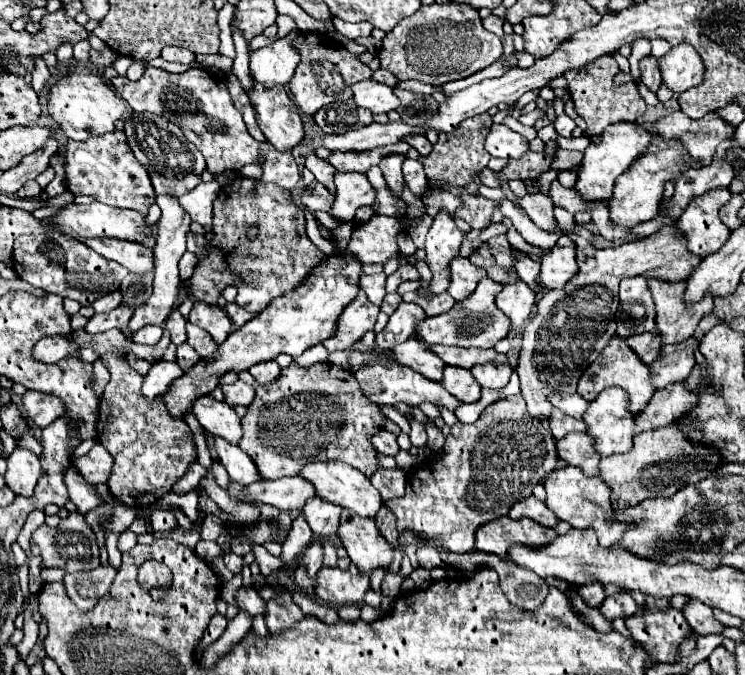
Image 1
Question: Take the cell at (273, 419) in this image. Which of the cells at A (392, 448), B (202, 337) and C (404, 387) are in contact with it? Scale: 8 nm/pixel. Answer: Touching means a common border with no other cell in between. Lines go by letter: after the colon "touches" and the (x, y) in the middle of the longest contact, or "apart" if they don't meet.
A: touches (373, 443)
B: apart
C: touches (369, 398)

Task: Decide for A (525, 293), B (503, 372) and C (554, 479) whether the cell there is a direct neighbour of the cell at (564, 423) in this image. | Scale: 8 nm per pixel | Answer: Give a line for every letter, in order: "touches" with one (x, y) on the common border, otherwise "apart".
A: apart
B: apart
C: apart

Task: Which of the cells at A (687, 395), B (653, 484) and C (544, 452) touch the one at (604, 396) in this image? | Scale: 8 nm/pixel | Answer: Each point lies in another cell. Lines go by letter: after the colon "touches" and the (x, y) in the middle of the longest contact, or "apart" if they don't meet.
A: touches (634, 424)
B: touches (622, 452)
C: apart

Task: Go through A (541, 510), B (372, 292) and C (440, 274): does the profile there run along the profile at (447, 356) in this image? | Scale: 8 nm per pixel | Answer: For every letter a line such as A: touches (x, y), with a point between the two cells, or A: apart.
A: apart
B: apart
C: apart

